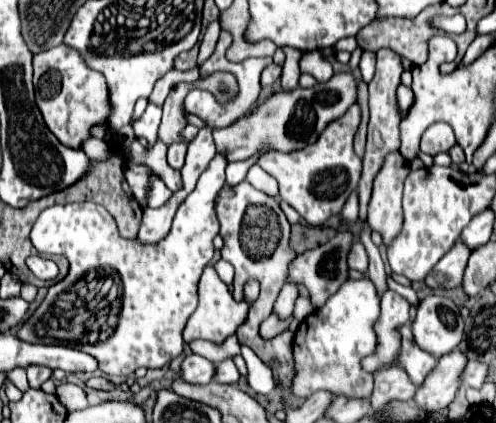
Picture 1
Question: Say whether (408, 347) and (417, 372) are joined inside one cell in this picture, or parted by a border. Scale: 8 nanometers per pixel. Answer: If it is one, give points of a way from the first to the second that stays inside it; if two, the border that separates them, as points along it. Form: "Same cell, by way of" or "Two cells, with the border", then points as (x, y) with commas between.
Same cell, by way of (412, 360)

